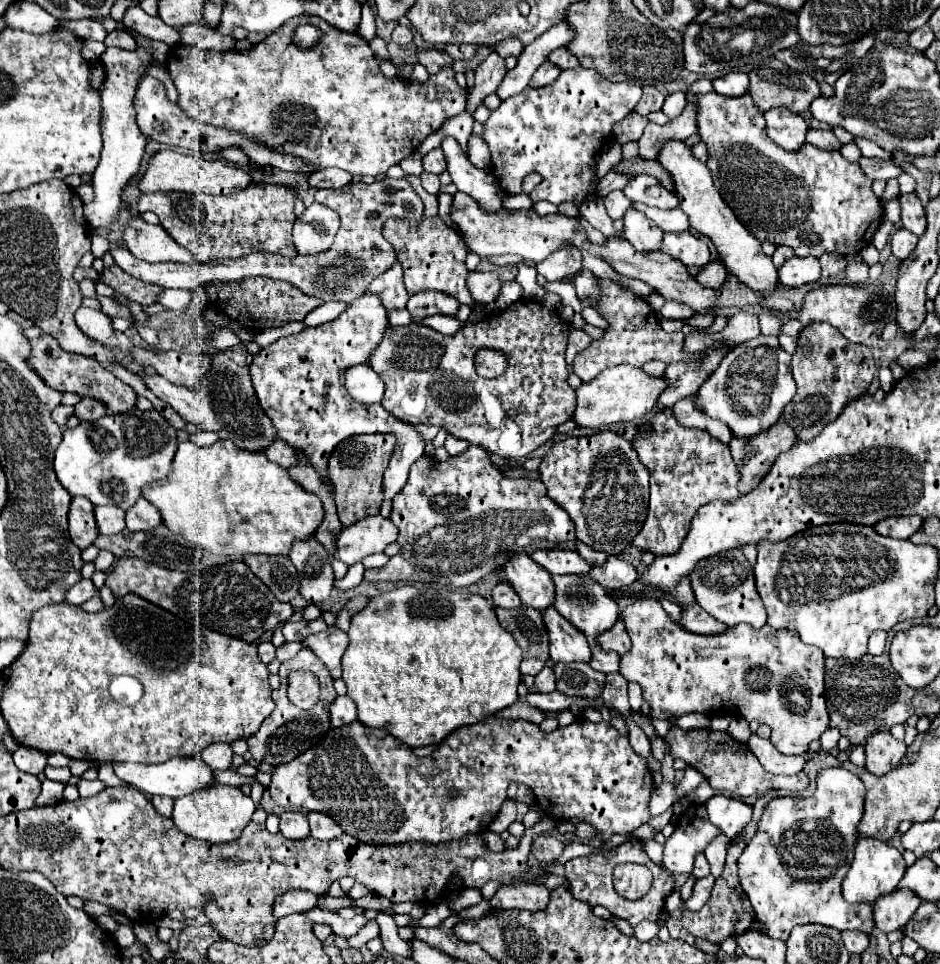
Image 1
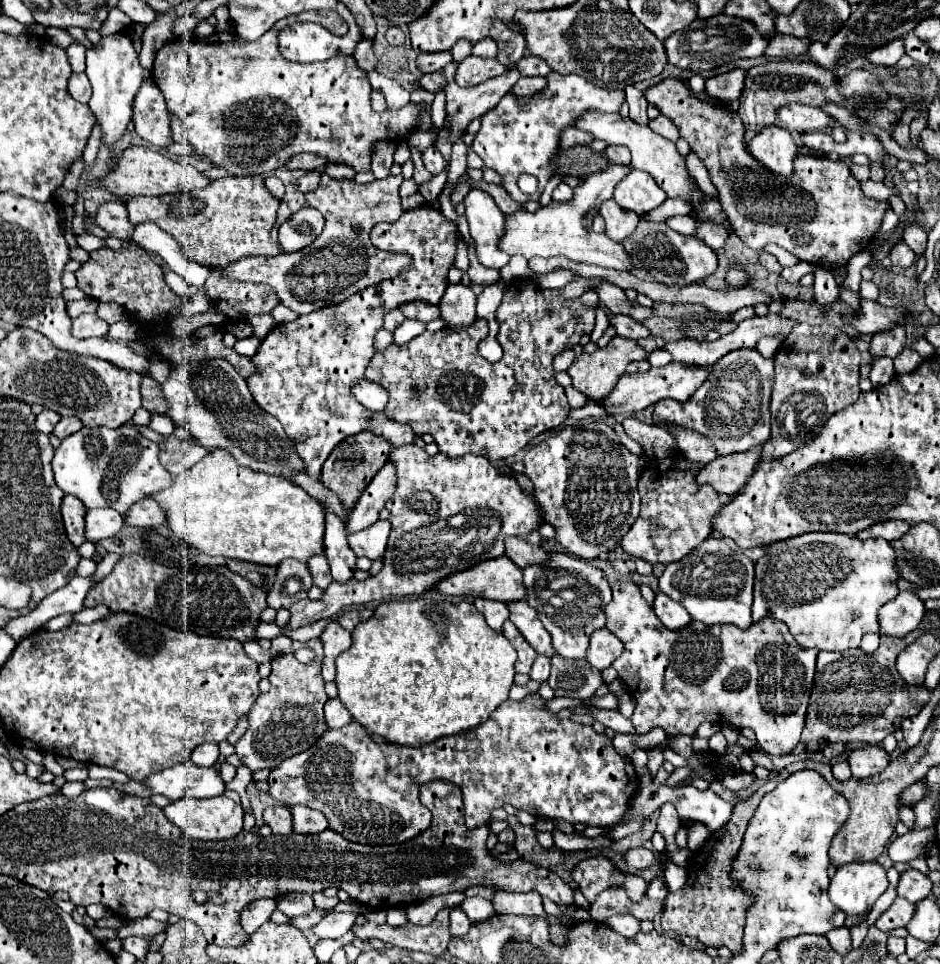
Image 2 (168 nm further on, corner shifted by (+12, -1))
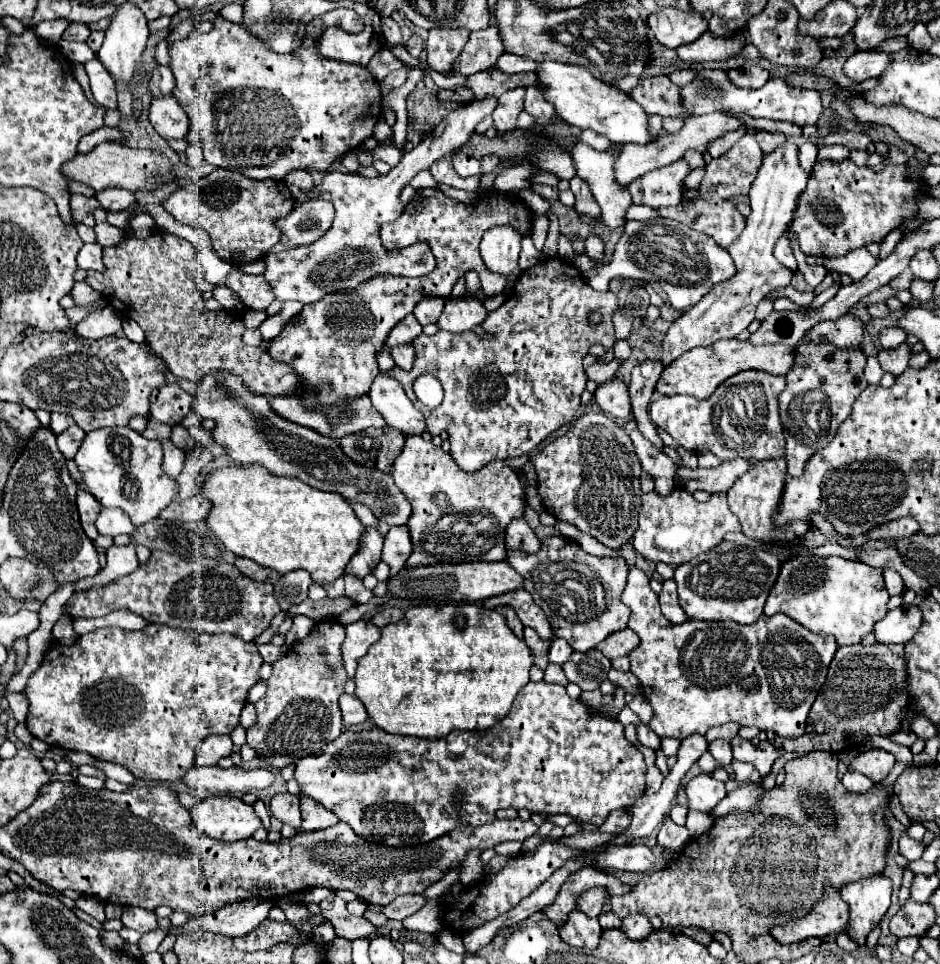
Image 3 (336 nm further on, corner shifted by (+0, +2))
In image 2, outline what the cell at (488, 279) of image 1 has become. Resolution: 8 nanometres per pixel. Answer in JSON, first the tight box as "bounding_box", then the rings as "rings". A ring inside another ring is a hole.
{"bounding_box":[439,283,475,327],"rings":[[[463,283],[448,285],[439,311],[447,327],[469,327],[475,323],[475,293]]]}

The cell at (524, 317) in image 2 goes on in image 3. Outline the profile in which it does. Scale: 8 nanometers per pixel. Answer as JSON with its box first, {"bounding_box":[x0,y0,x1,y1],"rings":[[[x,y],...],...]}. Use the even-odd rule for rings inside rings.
{"bounding_box":[387,258,617,472],"rings":[[[559,258],[551,262],[539,262],[517,278],[513,290],[517,292],[511,292],[507,302],[491,312],[491,316],[475,330],[463,334],[443,330],[433,336],[419,334],[415,338],[417,356],[413,368],[409,372],[399,368],[391,368],[391,372],[387,372],[391,378],[401,382],[413,406],[425,414],[427,432],[445,430],[449,434],[451,458],[455,458],[457,466],[465,472],[475,472],[491,460],[507,460],[513,456],[529,454],[553,430],[569,424],[577,416],[577,410],[581,406],[579,398],[587,382],[583,358],[593,344],[611,348],[615,342],[613,314],[617,310],[617,296],[613,292],[595,292],[587,284],[583,274],[573,266],[573,262]],[[591,308],[605,308],[605,320],[599,326],[589,326],[587,322]],[[425,372],[437,376],[443,382],[445,390],[443,404],[429,414],[419,404],[411,388],[413,380]]]}

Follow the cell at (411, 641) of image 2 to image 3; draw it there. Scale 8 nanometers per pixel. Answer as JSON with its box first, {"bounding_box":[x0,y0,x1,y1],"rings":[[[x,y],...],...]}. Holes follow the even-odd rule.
{"bounding_box":[355,602,533,738],"rings":[[[447,602],[439,608],[413,606],[405,612],[403,620],[383,626],[379,642],[375,642],[369,648],[369,652],[363,658],[359,658],[359,666],[357,666],[357,674],[355,674],[355,684],[357,684],[355,696],[365,704],[367,714],[377,724],[377,728],[381,728],[389,734],[415,736],[415,738],[445,738],[451,730],[487,730],[493,724],[497,724],[499,720],[503,720],[509,714],[511,704],[513,704],[515,696],[519,694],[519,690],[529,682],[531,664],[533,664],[533,652],[527,648],[527,644],[511,632],[503,614],[485,608],[483,602],[477,602],[477,604],[473,604],[473,602]]]}

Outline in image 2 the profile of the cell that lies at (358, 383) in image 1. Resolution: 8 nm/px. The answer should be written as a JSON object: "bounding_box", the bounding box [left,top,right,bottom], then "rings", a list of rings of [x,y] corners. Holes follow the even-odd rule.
{"bounding_box":[353,379,389,411],"rings":[[[367,379],[359,381],[353,387],[353,395],[369,411],[383,411],[387,401],[389,401],[389,393],[383,387],[379,387],[379,385],[375,385],[375,383],[367,381]]]}

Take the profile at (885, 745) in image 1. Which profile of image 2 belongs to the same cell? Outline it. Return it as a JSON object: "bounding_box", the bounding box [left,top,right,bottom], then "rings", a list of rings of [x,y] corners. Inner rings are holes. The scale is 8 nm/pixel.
{"bounding_box":[847,745,889,779],"rings":[[[861,745],[849,753],[847,763],[851,765],[855,779],[867,779],[881,773],[889,765],[889,755],[881,745]]]}

